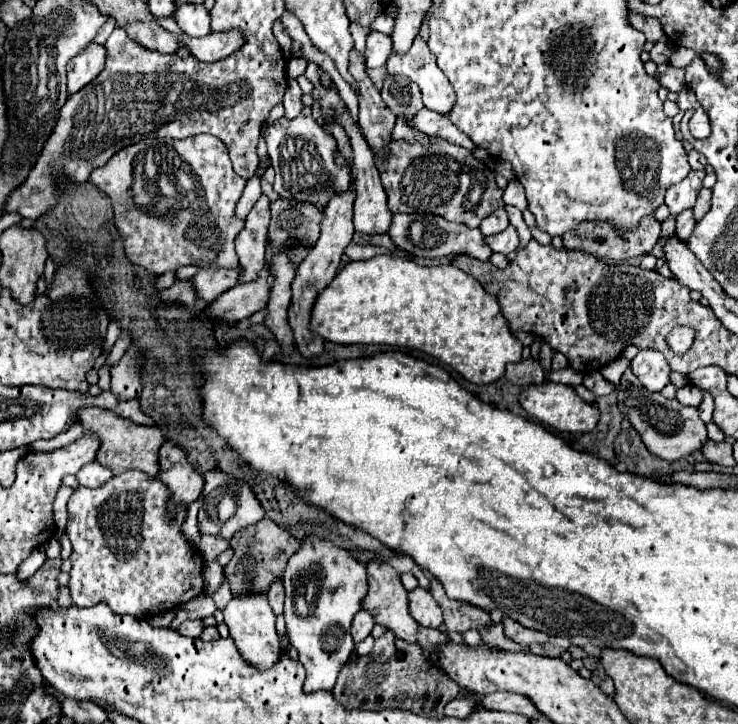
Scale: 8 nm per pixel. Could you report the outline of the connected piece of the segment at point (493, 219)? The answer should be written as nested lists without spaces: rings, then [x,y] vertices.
[[[498,209],[498,211],[494,211],[492,215],[488,215],[488,217],[484,219],[484,223],[480,223],[480,231],[482,231],[484,235],[494,235],[494,233],[504,231],[508,225],[510,225],[510,221],[508,221],[506,211],[504,211],[504,209]]]

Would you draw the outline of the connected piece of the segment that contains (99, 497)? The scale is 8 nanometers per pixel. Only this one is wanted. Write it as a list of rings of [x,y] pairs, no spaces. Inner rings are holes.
[[[124,471],[98,489],[78,487],[68,501],[66,535],[72,543],[70,593],[76,607],[94,607],[106,603],[118,615],[146,619],[154,613],[172,611],[202,593],[202,555],[180,533],[186,509],[174,511],[172,521],[166,515],[168,489],[142,471]]]

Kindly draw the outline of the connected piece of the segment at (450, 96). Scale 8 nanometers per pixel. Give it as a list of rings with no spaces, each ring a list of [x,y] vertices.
[[[418,35],[408,53],[394,53],[386,61],[386,69],[392,75],[410,77],[424,95],[424,105],[436,113],[448,115],[454,103],[454,91],[446,75],[438,69],[436,57],[428,49],[426,41]]]

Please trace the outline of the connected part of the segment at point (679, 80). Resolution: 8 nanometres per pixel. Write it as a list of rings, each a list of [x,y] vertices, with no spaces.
[[[668,65],[666,73],[660,75],[658,81],[660,81],[660,85],[664,85],[668,91],[676,91],[676,93],[678,93],[678,91],[686,85],[686,81],[684,81],[684,71],[686,71],[684,67],[678,69],[678,67]]]

